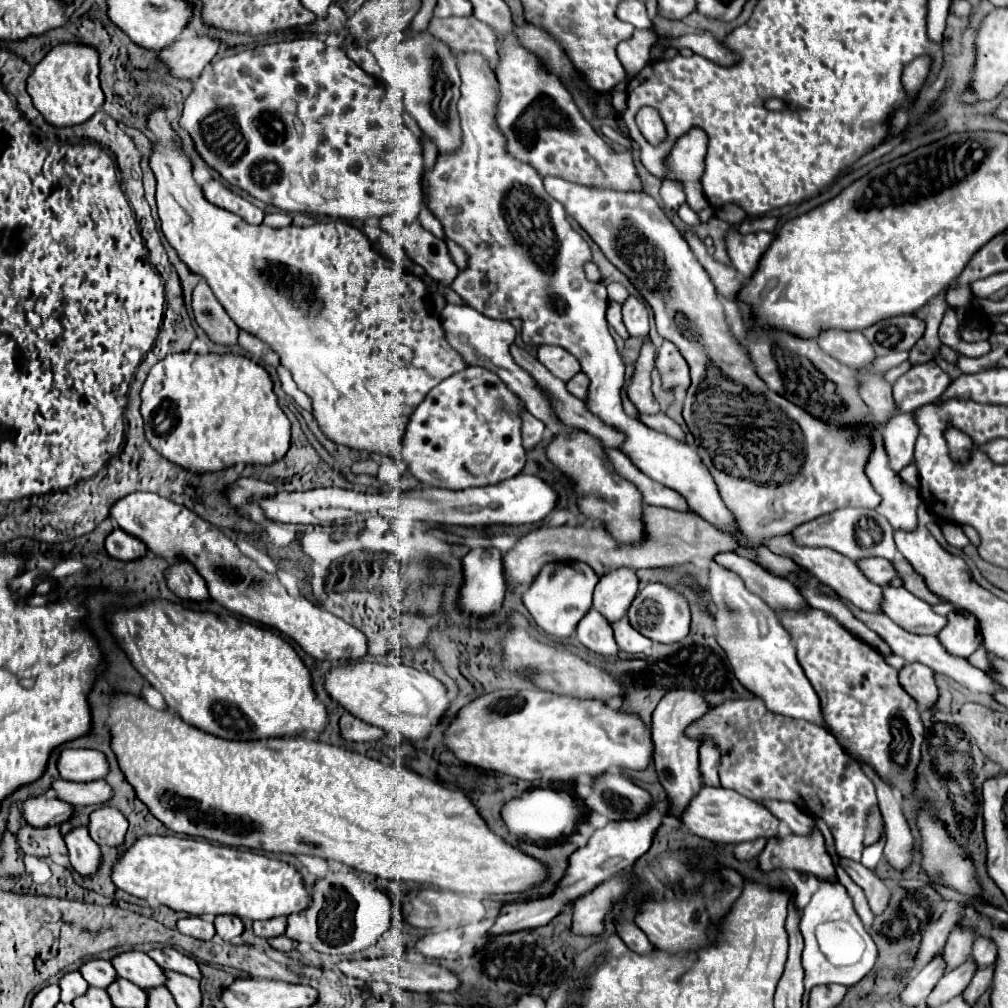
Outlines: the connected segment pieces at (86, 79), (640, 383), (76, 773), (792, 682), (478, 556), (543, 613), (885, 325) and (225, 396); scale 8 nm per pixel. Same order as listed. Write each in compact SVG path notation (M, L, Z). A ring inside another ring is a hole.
M52 48L52 52L36 64L28 78L28 94L44 120L56 128L76 126L90 120L104 104L104 92L98 80L98 56L92 48Z
M646 336L640 348L640 356L636 360L634 374L630 376L630 382L628 382L628 398L638 408L638 412L644 412L644 414L656 414L660 410L652 394L652 380L650 380L654 358L656 358L656 346Z
M84 748L62 750L56 766L60 776L70 782L100 780L104 772L108 772L108 764L104 756L100 756L100 752L96 750L84 750Z
M714 560L710 562L708 594L714 604L716 642L726 652L736 680L760 698L770 712L820 724L820 700L816 700L816 692L796 660L796 648L778 614L760 596L748 592L738 576L732 576Z
M494 546L474 548L462 558L462 564L464 564L464 586L462 586L462 594L460 594L460 608L464 612L476 614L476 616L486 616L490 612L496 612L498 606L502 606L504 592L508 586L506 576L504 576L502 552Z
M552 562L546 564L528 590L522 594L524 606L536 620L536 624L556 638L570 638L578 622L592 608L592 592L598 584L596 572L584 562Z
M902 314L884 318L868 328L864 328L864 336L868 336L868 342L872 344L876 356L886 356L890 352L902 352L910 350L924 334L926 324L918 316Z
M172 354L160 360L148 374L142 386L140 414L144 418L144 436L148 444L168 462L192 472L220 472L236 464L270 466L282 460L290 448L290 422L272 392L268 372L242 356L200 356L200 354Z

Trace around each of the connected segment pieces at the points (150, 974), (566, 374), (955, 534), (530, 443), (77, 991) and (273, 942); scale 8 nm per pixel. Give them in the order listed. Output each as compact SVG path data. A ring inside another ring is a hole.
M134 950L122 952L114 958L110 958L110 962L120 978L130 980L144 990L164 984L162 968L156 962L152 962L150 956L144 952L134 952Z
M540 346L538 360L560 380L568 382L580 372L580 362L560 346Z
M940 524L940 530L942 530L942 534L944 534L944 538L946 538L946 542L950 546L954 546L954 548L968 546L968 538L966 538L966 534L964 534L964 530L960 526L956 526L956 524Z
M524 412L524 424L522 424L522 440L524 440L524 448L526 452L534 450L542 440L544 440L544 424L540 420L536 420L532 414Z
M68 972L60 978L62 1002L72 1002L76 996L82 996L88 990L88 982L80 976L80 972Z
M274 936L274 938L268 940L268 944L270 944L272 948L276 948L276 950L280 950L280 952L290 952L290 950L294 950L294 948L298 946L296 940L290 940L290 938L286 938L286 936Z

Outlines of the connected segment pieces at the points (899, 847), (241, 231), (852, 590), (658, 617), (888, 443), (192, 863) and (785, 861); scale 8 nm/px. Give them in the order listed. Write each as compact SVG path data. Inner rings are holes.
M862 764L862 770L870 776L870 780L876 786L878 804L880 804L880 812L882 812L882 818L884 818L884 826L886 826L884 858L888 860L888 864L894 870L904 872L912 862L914 836L912 836L912 830L906 822L906 816L902 814L902 800L868 766Z
M166 108L150 114L148 128L154 136L150 166L158 182L158 216L162 232L180 260L194 274L206 278L214 296L240 330L264 340L280 356L280 364L290 370L298 388L310 396L314 420L328 440L402 460L400 444L416 406L444 378L468 368L464 358L448 344L440 318L430 312L430 292L424 280L380 256L372 250L362 230L340 220L318 222L308 228L294 224L286 228L244 224L240 216L204 200L192 178L192 164L180 150L178 136L166 120ZM160 144L168 148L168 154L158 150Z
M790 534L766 538L762 542L762 546L766 546L770 552L774 552L778 556L786 556L786 558L794 560L796 564L800 564L800 568L804 568L806 572L814 574L822 584L826 584L832 590L840 592L840 596L844 596L848 602L856 604L858 608L868 608L868 612L872 612L872 610L878 612L880 610L880 592L882 592L882 588L878 584L872 584L866 576L862 576L860 568L856 568L856 564L852 560L848 560L846 556L840 556L838 552L832 552L830 548L800 546L800 544L794 542L794 538Z
M652 582L636 594L634 602L628 608L628 618L630 618L632 628L636 628L640 634L648 636L650 640L664 642L664 644L674 644L674 642L680 642L688 636L690 604L682 594L668 588L666 584Z
M912 414L896 416L884 426L884 450L888 456L890 468L899 474L902 468L914 460L914 445L919 434Z
M140 836L128 850L124 850L112 866L112 882L116 888L128 892L136 898L152 896L158 904L164 904L172 910L182 910L194 916L218 916L234 914L238 918L250 920L270 920L272 916L288 916L300 912L308 906L308 888L302 882L302 876L294 866L270 860L262 854L250 850L234 850L230 846L212 844L200 838L182 838L182 836Z
M812 830L808 836L788 834L784 838L768 838L764 852L758 856L760 870L794 868L798 872L814 874L818 880L836 880L834 864L824 846L824 836Z

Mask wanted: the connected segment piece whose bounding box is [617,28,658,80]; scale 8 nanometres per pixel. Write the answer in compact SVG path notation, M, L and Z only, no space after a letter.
M655 28L635 29L632 39L621 42L617 46L617 55L626 68L628 79L632 79L650 60L650 47L658 38Z

